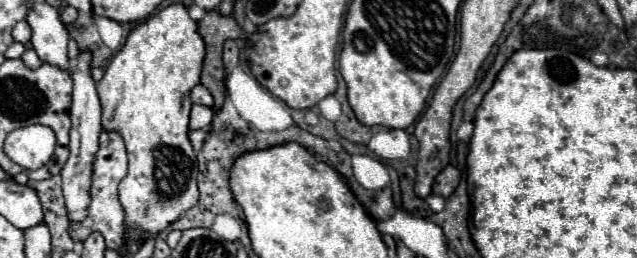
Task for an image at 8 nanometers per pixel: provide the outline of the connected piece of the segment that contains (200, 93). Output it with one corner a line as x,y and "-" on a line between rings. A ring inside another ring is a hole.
197,85
197,87
191,91
191,101
193,101
193,103
199,103
199,105
205,105
205,107
213,107
213,97
211,97
211,93
207,91
207,87
203,87
203,85

